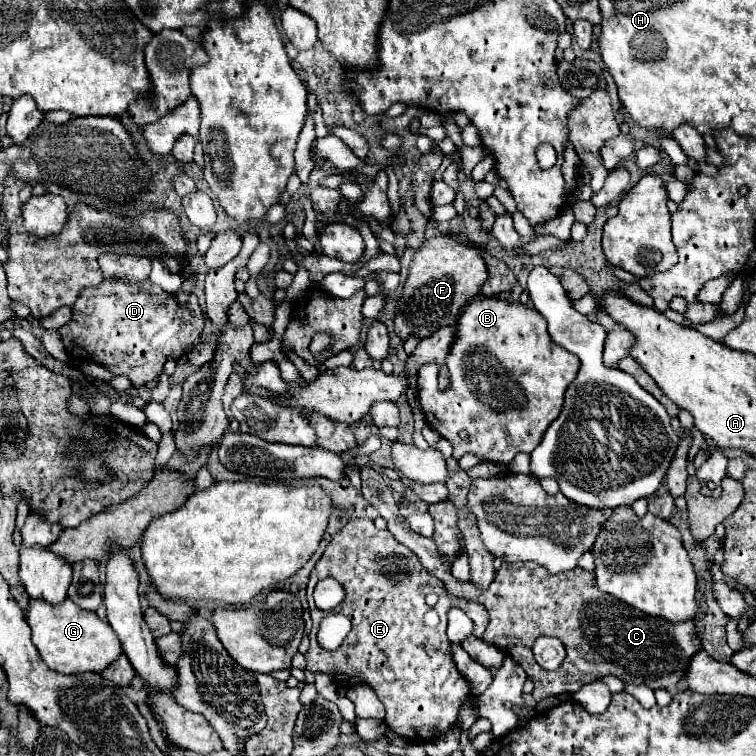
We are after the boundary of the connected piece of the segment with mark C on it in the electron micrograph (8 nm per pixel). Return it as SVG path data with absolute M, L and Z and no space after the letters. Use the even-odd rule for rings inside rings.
M372 467L360 469L362 477L362 495L378 509L378 513L388 521L388 531L398 543L408 547L418 555L420 563L444 581L446 589L464 599L478 601L486 607L490 623L484 633L484 641L500 647L506 655L522 665L528 677L534 679L532 697L536 701L558 697L562 693L574 693L586 683L592 683L604 675L614 675L624 683L648 685L652 691L666 689L676 691L678 683L688 671L688 661L700 651L700 637L696 635L694 621L670 623L660 617L652 617L624 605L624 601L598 591L594 573L588 573L580 567L570 569L568 573L552 575L542 565L528 563L502 563L496 571L494 581L486 591L478 591L474 583L462 583L452 577L448 565L440 561L440 555L434 547L434 541L414 533L400 507L396 503L394 491L388 481ZM550 635L558 637L566 647L566 659L556 671L542 669L532 655L532 645L538 637Z

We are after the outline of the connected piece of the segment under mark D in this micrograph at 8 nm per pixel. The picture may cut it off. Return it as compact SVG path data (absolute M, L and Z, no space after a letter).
M104 253L104 257L98 259L100 269L104 273L104 281L98 287L82 289L80 297L72 305L72 319L70 323L62 325L58 329L62 343L66 347L66 353L74 361L92 361L102 367L106 367L112 375L126 375L134 387L144 387L150 381L154 381L168 359L178 361L192 345L196 345L202 337L204 327L204 315L198 305L196 295L190 295L190 299L182 305L176 295L166 293L158 285L150 283L150 259L148 257L130 257L130 255L116 255L116 253Z

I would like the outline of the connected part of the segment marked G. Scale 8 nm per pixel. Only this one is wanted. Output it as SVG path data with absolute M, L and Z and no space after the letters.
M66 599L60 605L48 605L46 601L28 601L28 611L24 611L24 617L32 629L32 639L36 649L40 651L42 661L66 675L86 673L94 671L100 673L104 667L108 667L116 657L122 653L122 645L114 633L114 629L98 619L96 613L80 609L74 601Z

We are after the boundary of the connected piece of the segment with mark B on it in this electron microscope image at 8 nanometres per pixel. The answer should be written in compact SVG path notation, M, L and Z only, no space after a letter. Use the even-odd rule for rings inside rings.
M476 295L466 303L456 323L456 345L452 345L452 353L448 353L446 361L450 371L450 389L444 393L438 391L440 365L424 365L418 377L418 401L426 423L452 443L454 459L474 453L484 461L508 465L516 453L532 453L548 425L558 417L564 391L578 373L578 363L576 355L550 341L546 321L536 313L536 309L530 309L520 301ZM460 431L466 431L466 439L460 439Z

